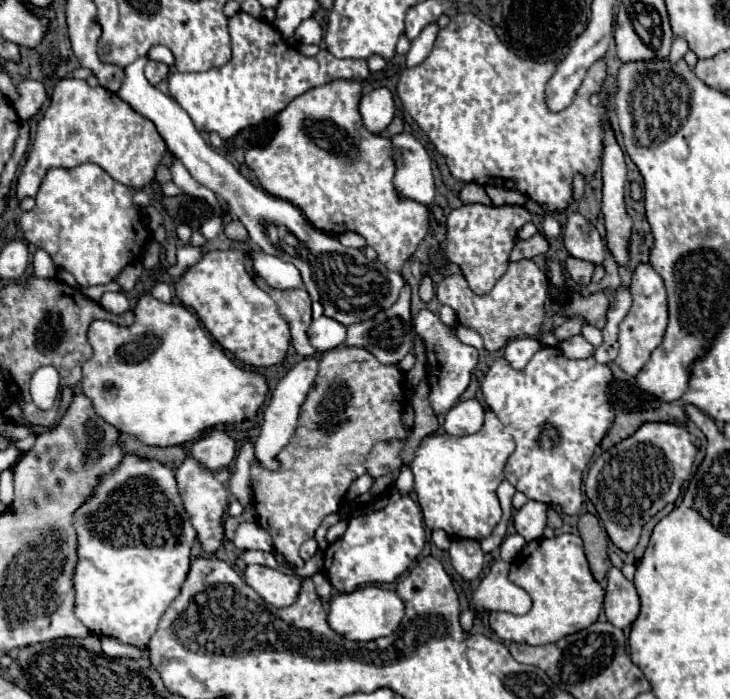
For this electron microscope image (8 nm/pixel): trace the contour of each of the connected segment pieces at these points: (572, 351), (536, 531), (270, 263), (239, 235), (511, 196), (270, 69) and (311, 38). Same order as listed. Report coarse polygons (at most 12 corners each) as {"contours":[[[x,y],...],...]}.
{"contours":[[[584,336],[558,344],[566,358],[588,358],[594,346]],[[528,500],[514,516],[524,540],[538,540],[546,528],[544,502]],[[248,250],[256,274],[278,290],[302,288],[300,272],[276,256]],[[240,220],[226,224],[224,232],[232,240],[248,238]],[[496,186],[486,188],[496,206],[524,204],[524,194]],[[228,20],[232,60],[174,72],[170,96],[222,140],[366,60],[308,58],[266,20]],[[314,18],[296,28],[298,44],[320,44],[322,28]]]}

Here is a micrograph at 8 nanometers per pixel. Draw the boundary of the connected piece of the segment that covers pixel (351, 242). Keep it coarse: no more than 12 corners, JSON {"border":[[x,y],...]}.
{"border":[[344,232],[338,238],[344,246],[364,248],[366,242],[356,232]]}

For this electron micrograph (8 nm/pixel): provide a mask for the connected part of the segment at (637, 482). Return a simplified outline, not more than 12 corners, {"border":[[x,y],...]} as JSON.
{"border":[[646,422],[592,462],[584,490],[614,546],[680,496],[696,448]]}

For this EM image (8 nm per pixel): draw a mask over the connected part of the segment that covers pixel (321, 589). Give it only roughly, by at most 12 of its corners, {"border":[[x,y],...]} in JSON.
{"border":[[314,574],[312,582],[322,600],[330,600],[332,584],[324,574]]}

